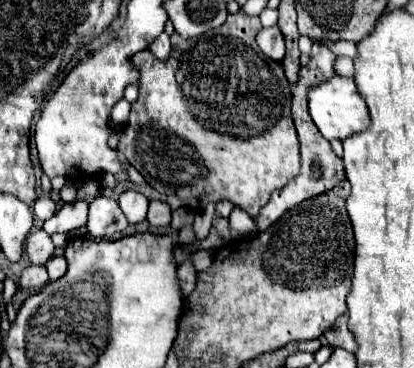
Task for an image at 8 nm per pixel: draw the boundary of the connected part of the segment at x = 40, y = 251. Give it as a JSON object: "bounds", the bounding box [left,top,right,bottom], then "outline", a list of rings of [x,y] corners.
{"bounds":[26,230,54,264],"outline":[[[44,230],[32,232],[26,238],[26,254],[32,264],[46,264],[54,256],[54,248],[52,238]]]}

